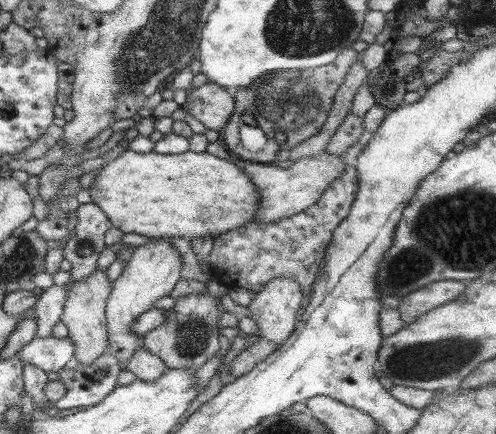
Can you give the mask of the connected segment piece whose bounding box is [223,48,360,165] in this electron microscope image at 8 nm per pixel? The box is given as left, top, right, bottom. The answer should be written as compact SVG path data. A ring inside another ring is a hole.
M346 48L329 65L312 69L298 69L290 71L272 72L263 75L246 86L238 88L233 97L235 98L235 108L230 116L230 120L224 126L224 142L228 146L228 151L235 157L252 161L253 163L264 163L276 161L276 154L282 149L292 150L302 141L318 134L323 130L324 123L330 116L330 109L333 108L332 98L337 96L338 89L344 83L344 78L349 76L350 67L360 60L359 52ZM244 112L252 112L255 116L256 126L264 130L268 142L262 150L252 152L240 142L240 127L244 124Z

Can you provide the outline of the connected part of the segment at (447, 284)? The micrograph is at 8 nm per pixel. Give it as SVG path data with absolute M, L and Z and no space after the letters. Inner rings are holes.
M441 280L430 283L408 296L401 297L401 304L398 308L402 321L406 326L415 322L420 316L428 311L444 306L452 302L465 292L466 282L456 282L456 280Z

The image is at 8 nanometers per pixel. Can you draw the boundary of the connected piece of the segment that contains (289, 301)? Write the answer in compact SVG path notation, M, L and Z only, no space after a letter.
M274 278L247 306L252 319L258 325L260 340L282 344L296 328L296 316L300 310L302 286L290 278Z

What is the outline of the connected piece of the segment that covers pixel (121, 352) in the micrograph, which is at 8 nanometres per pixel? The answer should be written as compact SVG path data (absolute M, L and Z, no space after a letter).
M169 239L150 240L149 244L136 248L134 259L125 268L123 274L115 281L107 312L111 346L109 352L114 354L124 369L128 369L134 352L143 346L144 337L135 334L134 326L141 314L152 309L160 298L169 296L178 280L183 264L181 254L169 244Z

